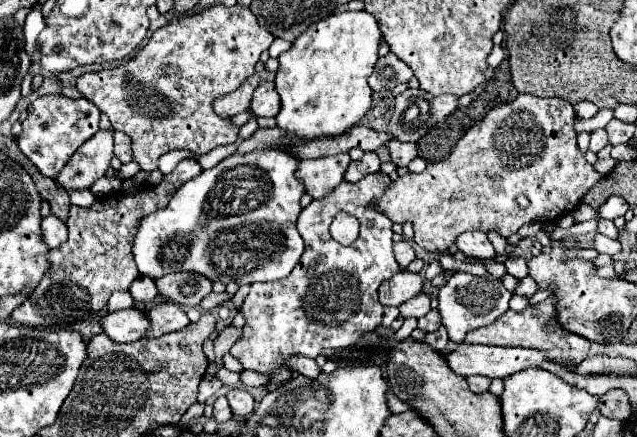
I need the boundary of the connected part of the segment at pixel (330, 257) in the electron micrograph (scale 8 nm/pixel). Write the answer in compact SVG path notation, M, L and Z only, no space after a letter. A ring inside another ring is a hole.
M381 171L357 183L343 181L331 195L311 201L311 205L301 211L297 219L297 229L305 241L301 261L287 279L253 283L239 311L245 317L245 327L241 339L231 347L231 353L241 361L243 369L275 371L275 367L279 367L283 359L291 359L291 355L315 359L323 349L355 345L361 333L381 325L383 305L377 299L377 289L385 279L403 271L393 257L393 223L373 205L389 183L389 177ZM339 211L355 215L361 223L359 237L349 247L329 237L329 221Z

